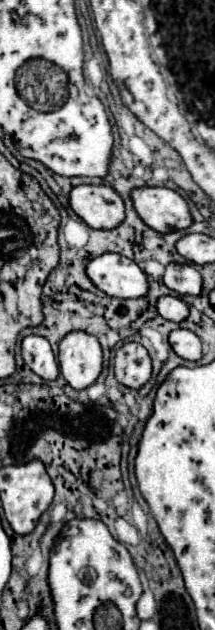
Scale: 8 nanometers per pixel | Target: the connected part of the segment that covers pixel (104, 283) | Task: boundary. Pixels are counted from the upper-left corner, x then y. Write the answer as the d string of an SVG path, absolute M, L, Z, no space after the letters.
M104 253L94 257L86 267L86 275L100 291L110 297L136 299L148 291L146 273L132 259L118 253Z

